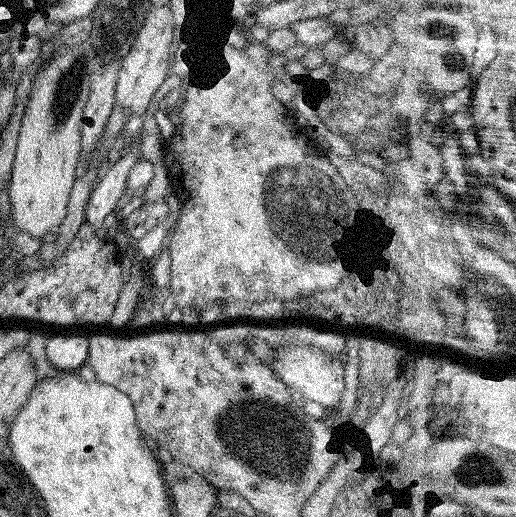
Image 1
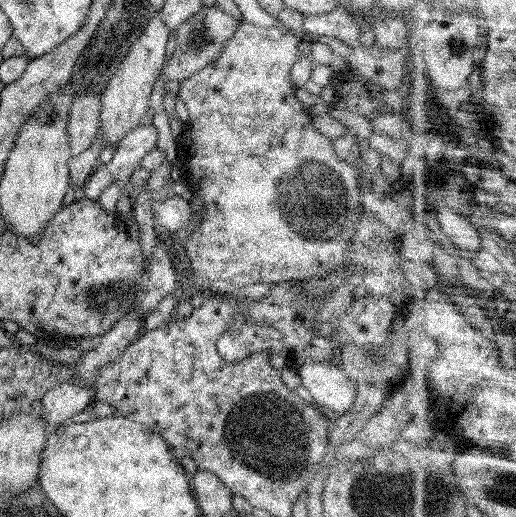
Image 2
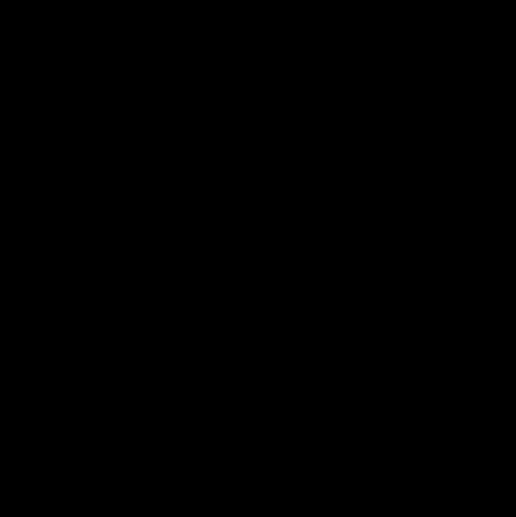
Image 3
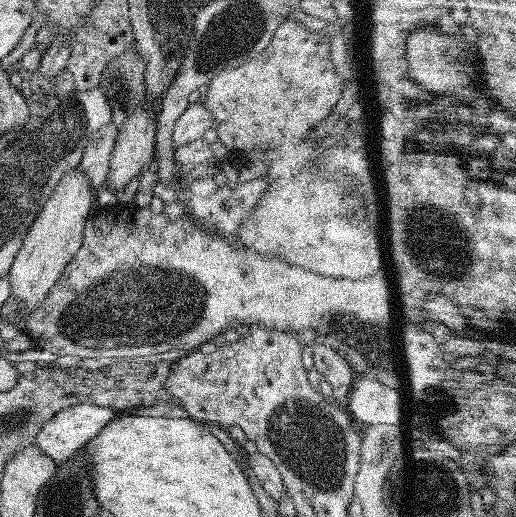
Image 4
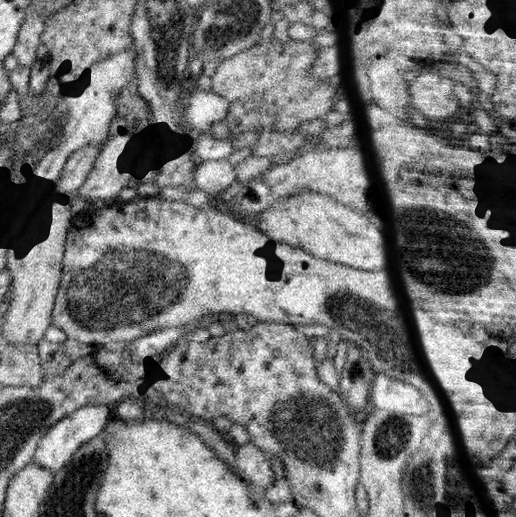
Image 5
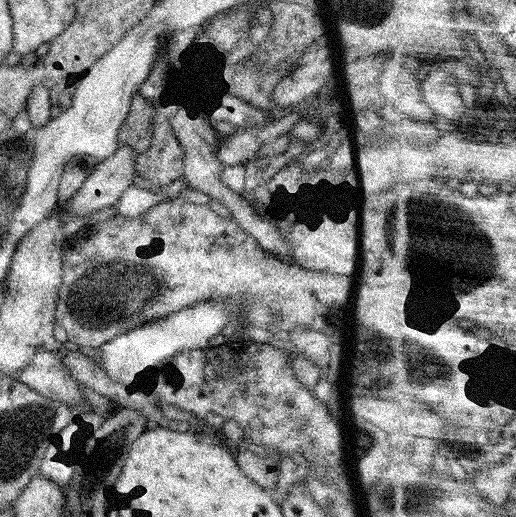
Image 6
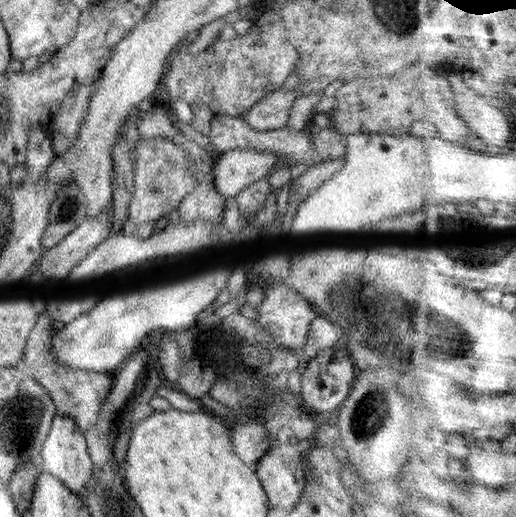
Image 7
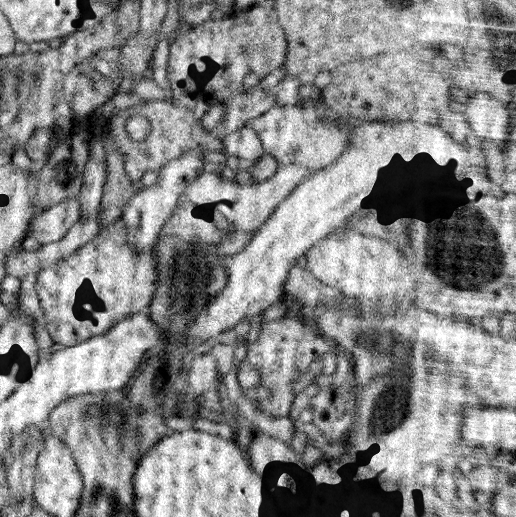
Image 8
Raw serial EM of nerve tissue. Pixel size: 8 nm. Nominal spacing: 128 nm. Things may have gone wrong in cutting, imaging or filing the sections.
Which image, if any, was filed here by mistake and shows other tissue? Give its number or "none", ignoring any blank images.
none

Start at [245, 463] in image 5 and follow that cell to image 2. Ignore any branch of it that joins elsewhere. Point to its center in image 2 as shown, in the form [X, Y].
[215, 499]

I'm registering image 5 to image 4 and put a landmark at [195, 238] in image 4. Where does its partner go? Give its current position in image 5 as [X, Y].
[194, 224]

